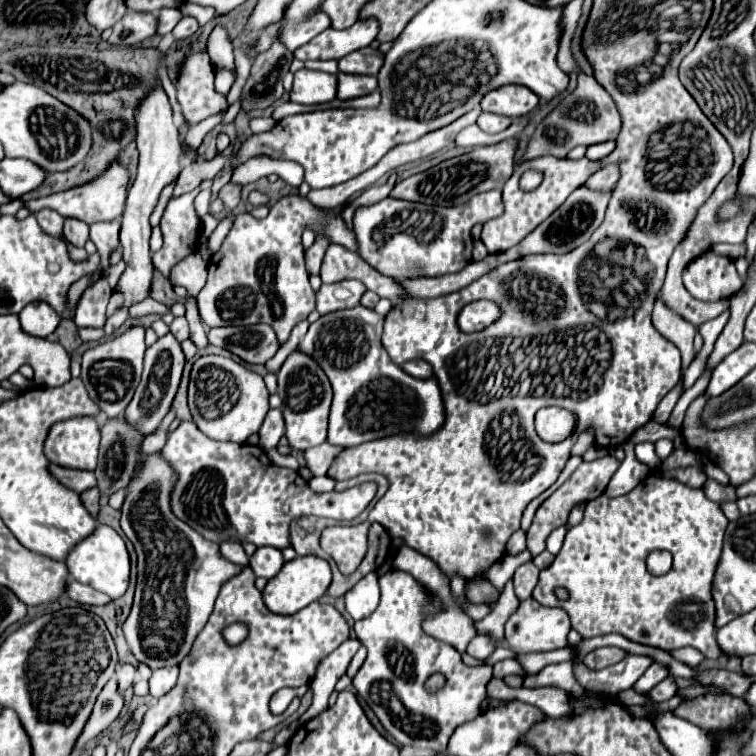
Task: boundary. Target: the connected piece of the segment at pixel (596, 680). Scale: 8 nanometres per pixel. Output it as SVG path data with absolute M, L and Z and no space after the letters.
M629 654L629 658L625 658L623 662L607 666L603 670L589 670L583 662L573 662L573 676L587 690L619 694L631 688L651 664L651 658L635 654Z

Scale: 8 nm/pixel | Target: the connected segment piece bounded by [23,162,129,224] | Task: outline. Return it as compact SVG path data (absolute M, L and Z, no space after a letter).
M113 162L111 168L103 176L95 178L93 182L87 182L83 186L77 186L77 188L71 188L71 190L65 190L65 192L57 192L57 194L45 196L45 198L27 200L23 204L25 204L25 208L31 214L37 214L43 208L51 208L51 210L59 212L63 218L77 218L77 220L83 220L85 224L103 222L103 220L109 220L111 222L111 220L121 218L121 214L125 210L127 182L129 182L129 172L123 166L119 166L117 162Z

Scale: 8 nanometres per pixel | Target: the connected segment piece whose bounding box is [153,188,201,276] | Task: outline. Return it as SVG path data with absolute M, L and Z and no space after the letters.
M201 188L189 192L189 204L185 204L187 196L171 198L161 218L163 248L153 254L153 264L165 276L169 276L171 266L175 266L179 260L183 260L185 256L197 250L195 234L199 232L199 218L195 214L193 200L199 194L199 190Z

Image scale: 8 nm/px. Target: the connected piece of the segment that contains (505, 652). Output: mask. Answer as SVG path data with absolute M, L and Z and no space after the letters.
M497 647L493 654L488 657L484 664L489 664L490 666L493 666L495 663L507 659L507 658L515 658L516 654L511 651L509 648L506 647Z

